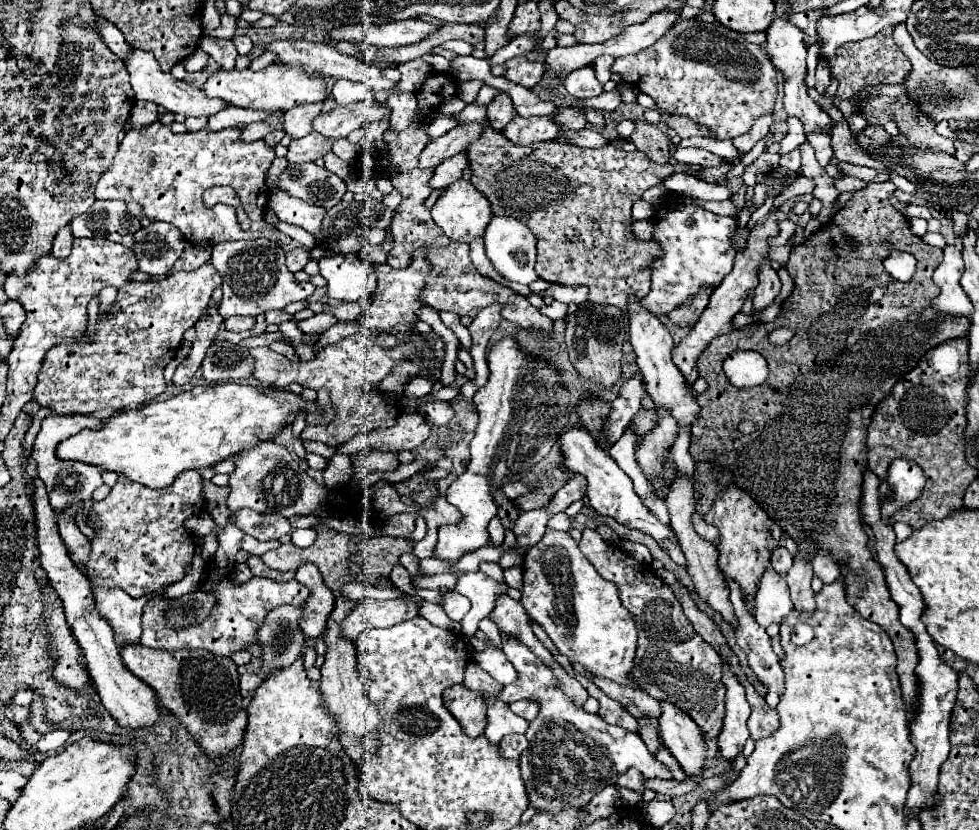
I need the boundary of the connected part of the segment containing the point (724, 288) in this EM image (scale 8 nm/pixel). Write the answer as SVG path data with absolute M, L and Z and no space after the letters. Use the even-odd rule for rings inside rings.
M769 213L761 223L757 223L757 225L751 229L745 247L739 249L737 255L735 255L735 263L733 263L731 273L727 273L727 275L723 277L723 281L713 289L713 295L711 295L711 299L709 299L709 305L707 305L707 309L703 311L703 315L699 317L699 321L695 323L695 327L691 329L691 333L689 333L685 339L681 339L679 345L675 345L675 349L673 349L673 361L677 363L677 367L679 367L679 371L683 373L683 377L685 377L685 381L687 381L689 387L691 387L691 385L695 383L695 379L699 377L699 375L697 375L697 369L695 369L695 363L697 363L699 355L703 353L703 349L711 343L711 339L721 337L721 335L727 335L729 331L733 331L733 317L741 311L741 305L743 305L745 297L749 295L749 291L757 287L757 269L759 269L761 261L763 261L763 259L767 257L767 253L769 253L767 237L775 237L775 235L779 235L779 225L777 225L775 217Z

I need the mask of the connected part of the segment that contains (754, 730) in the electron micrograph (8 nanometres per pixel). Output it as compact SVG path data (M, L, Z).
M737 655L731 657L733 659L733 667L735 667L735 675L739 675L739 679L743 679L743 685L747 687L747 701L751 703L751 717L747 721L749 731L751 731L751 739L763 739L773 735L779 729L779 715L773 707L769 707L765 703L765 699L755 691L755 687L747 681L745 673L739 667Z

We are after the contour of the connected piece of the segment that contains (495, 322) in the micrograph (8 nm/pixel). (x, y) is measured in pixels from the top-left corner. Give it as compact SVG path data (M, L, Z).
M493 303L485 309L479 311L479 315L473 319L473 323L469 325L471 337L473 337L473 347L471 347L471 357L475 361L475 379L473 383L477 387L485 387L485 383L489 381L489 365L487 365L487 343L491 339L491 335L495 333L495 329L501 323L501 309L503 305Z

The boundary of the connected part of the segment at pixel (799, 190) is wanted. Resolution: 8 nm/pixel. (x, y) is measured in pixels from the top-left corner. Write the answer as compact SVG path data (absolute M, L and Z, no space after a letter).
M799 175L781 195L777 195L777 199L775 199L775 205L773 207L781 207L787 199L791 199L791 197L797 197L797 195L805 195L805 193L811 193L813 191L813 181L811 179L807 179L805 175Z

